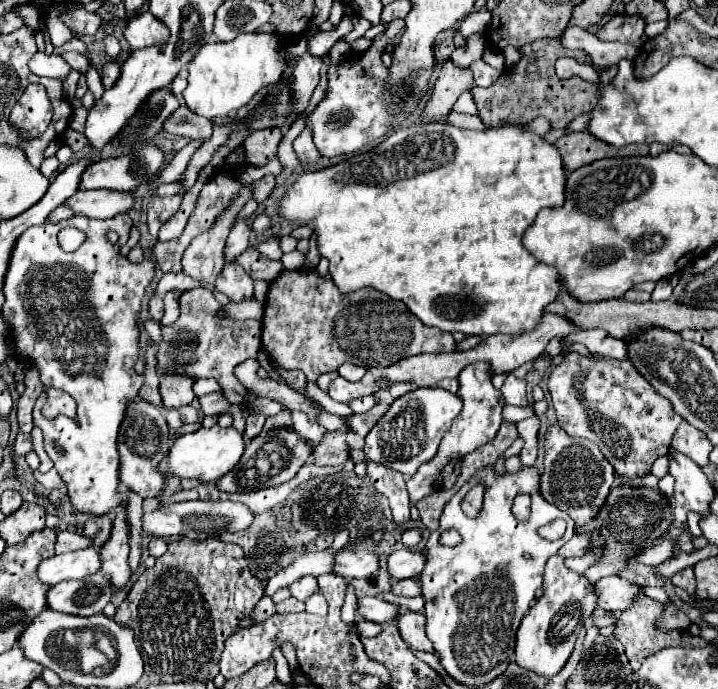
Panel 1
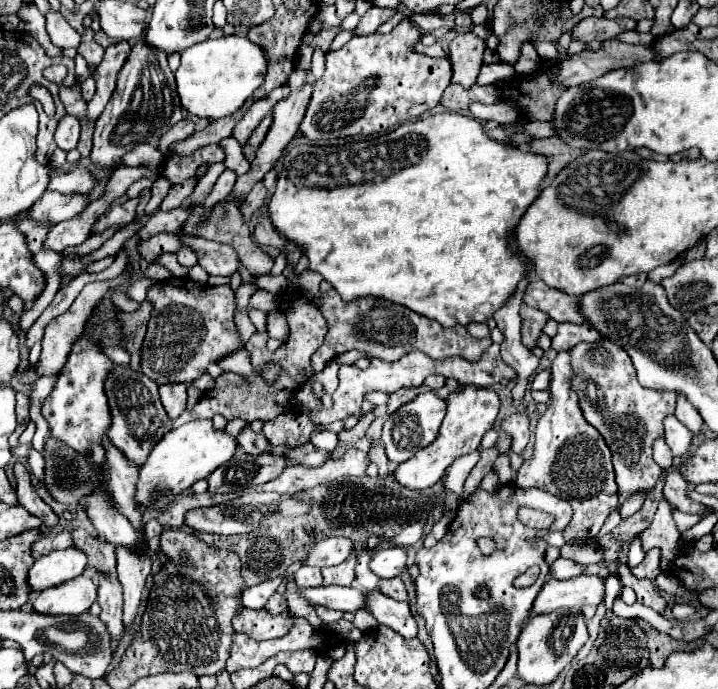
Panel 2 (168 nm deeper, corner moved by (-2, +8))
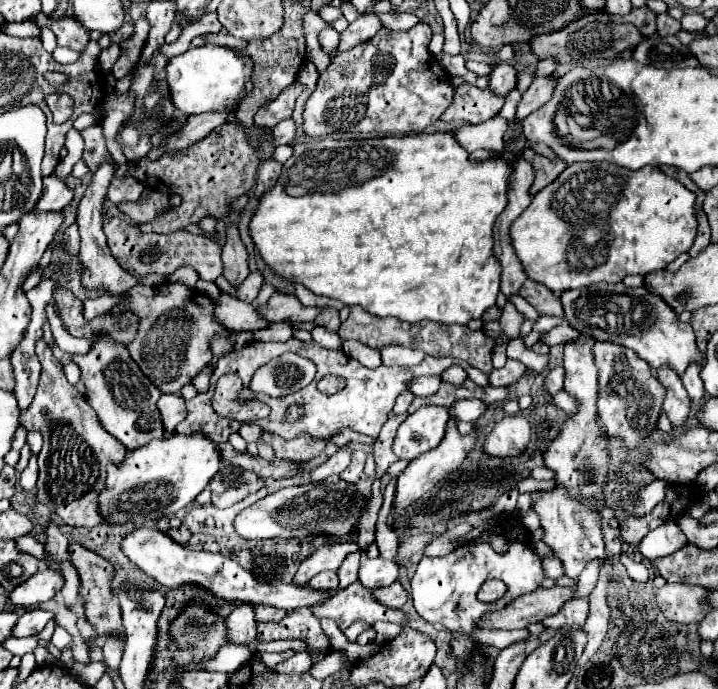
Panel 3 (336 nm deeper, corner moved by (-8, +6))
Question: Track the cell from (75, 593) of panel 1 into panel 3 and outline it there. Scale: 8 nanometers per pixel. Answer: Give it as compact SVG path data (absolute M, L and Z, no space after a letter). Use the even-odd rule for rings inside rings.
M31 609L27 613L23 613L17 621L17 627L13 627L13 637L29 637L29 635L37 635L51 619L55 619L55 611L49 609Z

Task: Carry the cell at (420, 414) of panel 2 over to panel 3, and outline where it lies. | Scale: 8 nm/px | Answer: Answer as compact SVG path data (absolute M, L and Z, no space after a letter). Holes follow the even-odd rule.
M423 405L411 413L397 429L395 435L395 455L399 459L411 461L431 449L435 449L449 421L449 411L437 405Z

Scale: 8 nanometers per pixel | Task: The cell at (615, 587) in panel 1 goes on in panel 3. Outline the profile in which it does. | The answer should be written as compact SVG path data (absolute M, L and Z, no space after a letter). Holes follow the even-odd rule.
M577 585L537 589L529 595L523 595L523 599L513 601L509 607L505 607L505 611L485 615L485 619L479 621L479 627L481 629L525 629L531 623L541 623L547 615L555 615L567 601L573 601L573 599L577 599Z

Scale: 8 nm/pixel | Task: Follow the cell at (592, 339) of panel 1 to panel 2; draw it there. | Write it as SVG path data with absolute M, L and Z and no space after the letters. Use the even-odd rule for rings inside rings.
M561 323L557 325L557 333L551 339L551 347L555 351L569 351L573 349L577 343L581 341L599 341L599 333L595 329L591 329L591 325L587 323Z

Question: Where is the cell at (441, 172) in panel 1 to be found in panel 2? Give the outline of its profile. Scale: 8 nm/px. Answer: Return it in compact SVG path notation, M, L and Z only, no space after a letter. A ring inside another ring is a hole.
M443 111L435 113L427 119L419 121L407 121L401 127L397 127L391 133L363 139L363 141L351 141L345 145L307 145L299 143L287 149L283 155L283 171L277 177L277 187L275 193L269 201L269 217L277 233L285 239L295 243L309 259L309 269L315 273L321 273L325 281L331 283L331 287L343 297L343 301L355 301L361 297L377 297L385 299L397 305L403 305L423 317L435 319L443 327L453 327L453 325L469 325L471 321L475 323L485 323L493 313L507 301L509 295L515 293L517 283L523 279L525 269L529 267L529 261L519 253L511 253L507 247L507 231L515 229L527 207L537 199L539 185L543 177L547 175L547 159L541 155L535 155L531 151L521 151L517 147L509 147L497 141L491 141L483 127L467 117L459 115L453 111Z

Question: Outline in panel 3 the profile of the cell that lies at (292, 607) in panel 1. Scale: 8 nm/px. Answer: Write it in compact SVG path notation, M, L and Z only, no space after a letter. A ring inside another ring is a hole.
M257 605L255 617L257 621L281 621L287 615L285 609L277 609L273 605Z

